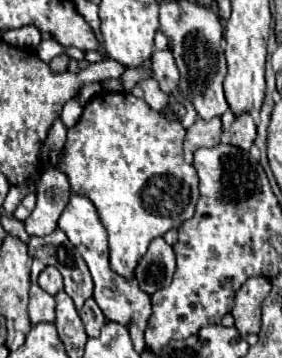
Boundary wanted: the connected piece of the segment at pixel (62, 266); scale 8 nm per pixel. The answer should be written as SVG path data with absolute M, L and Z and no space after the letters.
M55 229L51 235L45 237L31 237L29 255L45 257L45 265L53 265L55 269L59 269L65 281L65 293L73 299L77 311L93 295L91 273L79 251L71 245L61 229Z

